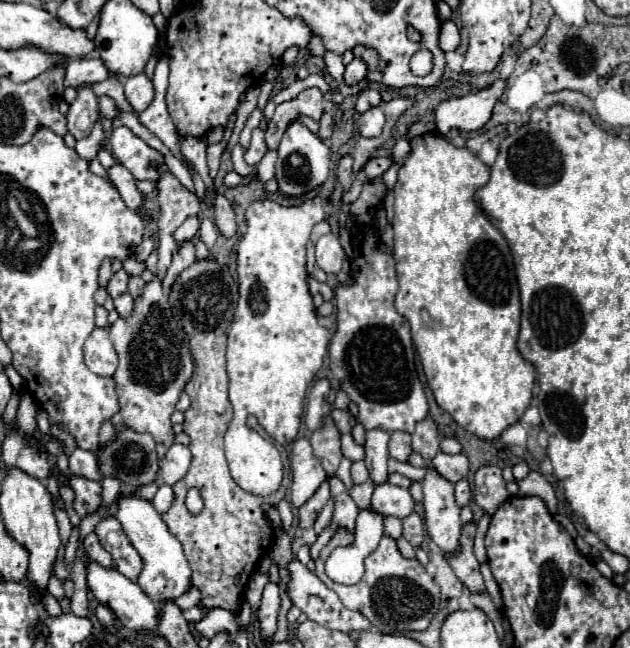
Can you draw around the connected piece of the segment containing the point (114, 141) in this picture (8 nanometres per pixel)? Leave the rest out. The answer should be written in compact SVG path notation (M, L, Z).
M126 126L112 130L108 146L116 162L124 164L136 180L156 180L156 166L164 162L162 154L146 146L146 142L134 136Z

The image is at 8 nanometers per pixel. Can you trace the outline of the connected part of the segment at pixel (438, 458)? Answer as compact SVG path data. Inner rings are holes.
M438 452L432 458L430 464L448 482L458 482L458 480L466 478L466 474L468 474L468 458L464 454L444 454L444 452Z

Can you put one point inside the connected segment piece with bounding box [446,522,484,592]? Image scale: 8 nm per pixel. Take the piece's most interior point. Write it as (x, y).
(462, 561)

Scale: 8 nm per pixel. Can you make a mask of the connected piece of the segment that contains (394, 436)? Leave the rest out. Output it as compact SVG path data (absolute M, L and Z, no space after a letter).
M392 432L390 434L390 442L388 442L388 450L390 450L390 456L394 460L406 462L408 454L412 452L412 448L410 448L410 434L408 432Z

